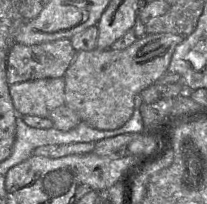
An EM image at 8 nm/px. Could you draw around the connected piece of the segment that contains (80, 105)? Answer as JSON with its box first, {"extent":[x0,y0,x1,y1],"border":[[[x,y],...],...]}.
{"extent":[65,34,184,130],"border":[[[146,34],[123,50],[95,48],[77,51],[67,68],[65,80],[65,105],[74,110],[82,122],[98,130],[115,130],[132,116],[134,98],[156,83],[168,70],[175,47],[184,37],[170,34]]]}

